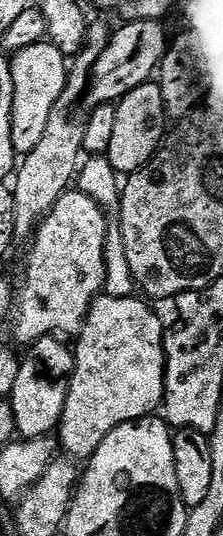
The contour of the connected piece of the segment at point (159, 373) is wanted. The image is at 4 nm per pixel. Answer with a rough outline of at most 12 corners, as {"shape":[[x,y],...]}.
{"shape":[[94,300],[59,433],[88,458],[165,398],[161,320]]}

